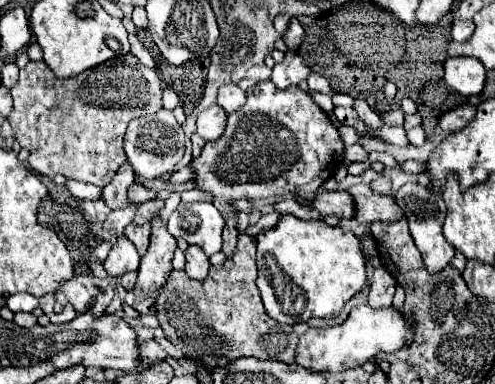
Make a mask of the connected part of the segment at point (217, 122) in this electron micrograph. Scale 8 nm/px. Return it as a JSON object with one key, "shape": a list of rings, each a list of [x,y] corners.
{"shape":[[[215,103],[209,109],[205,109],[203,113],[199,113],[197,117],[197,133],[205,139],[205,141],[215,141],[223,135],[225,131],[225,111]]]}

